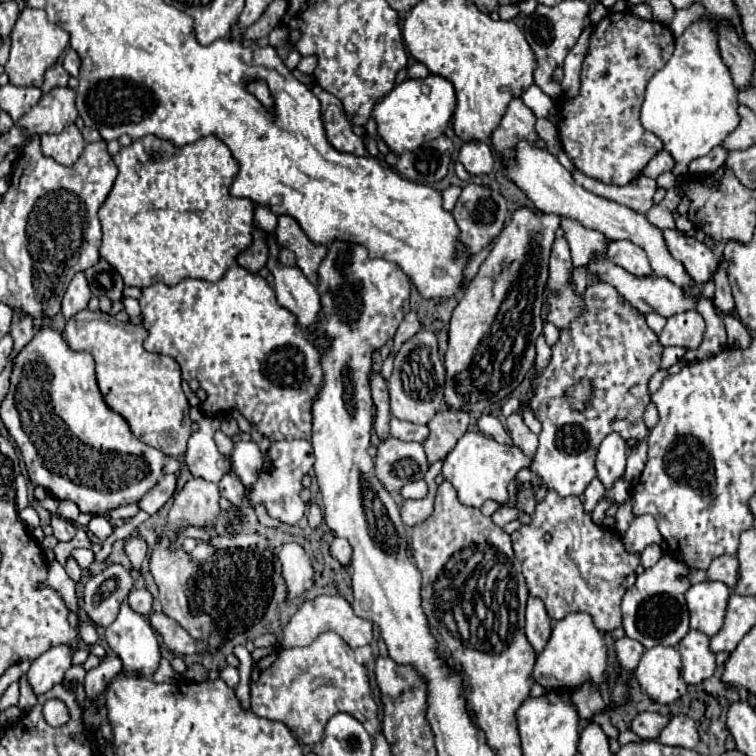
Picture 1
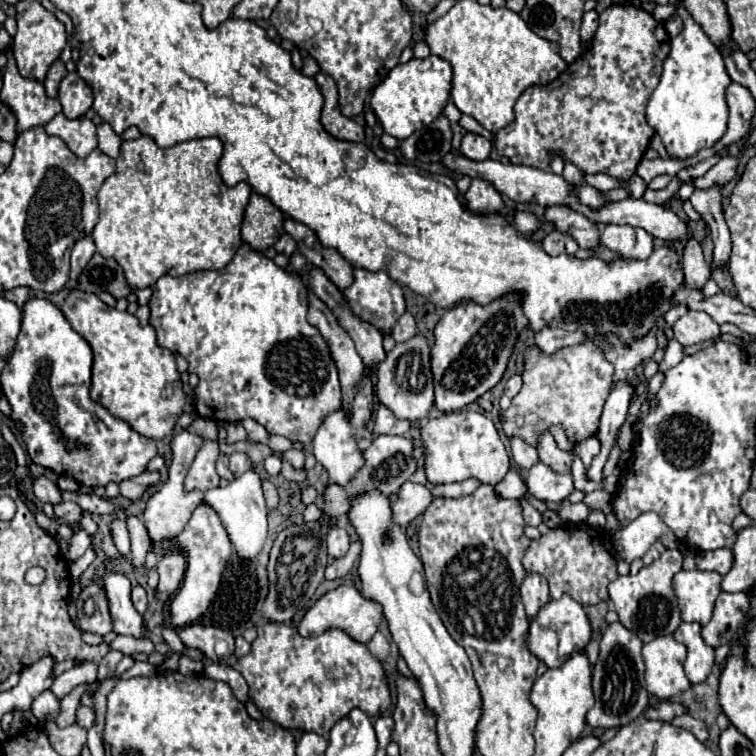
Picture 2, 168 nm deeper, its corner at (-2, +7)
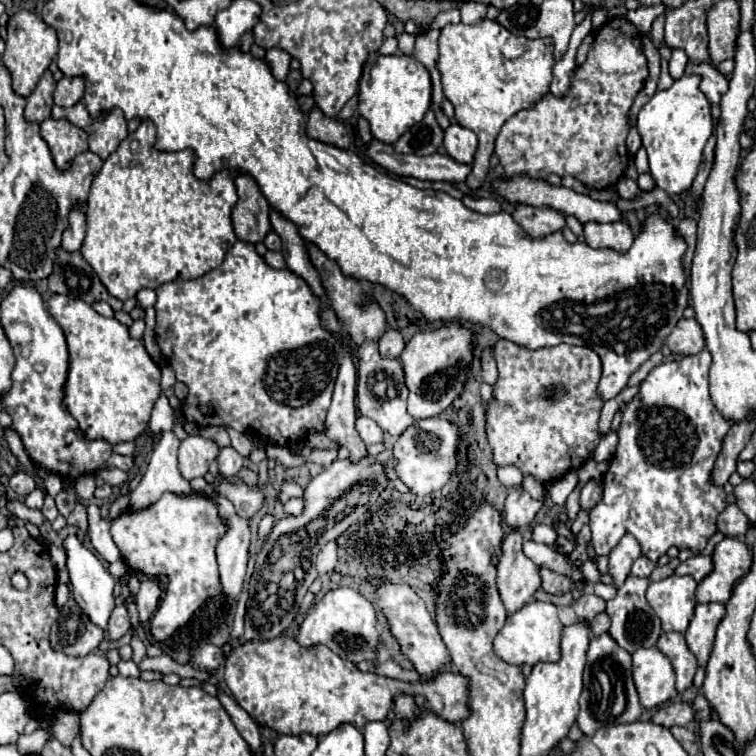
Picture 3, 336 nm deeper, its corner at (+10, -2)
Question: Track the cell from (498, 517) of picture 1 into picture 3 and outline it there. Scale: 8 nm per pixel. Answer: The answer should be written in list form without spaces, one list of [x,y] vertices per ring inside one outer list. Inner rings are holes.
[[[512,529],[504,537],[498,563],[498,589],[508,613],[516,613],[530,603],[538,587],[538,567],[522,553],[522,533]]]

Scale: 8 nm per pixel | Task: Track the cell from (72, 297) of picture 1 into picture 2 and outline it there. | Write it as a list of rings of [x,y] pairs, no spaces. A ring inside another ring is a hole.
[[[84,236],[74,244],[74,250],[72,250],[72,274],[70,274],[70,282],[66,284],[66,288],[72,290],[76,286],[82,268],[88,264],[88,260],[92,258],[94,252],[96,252],[96,248],[94,248],[94,240],[90,236]]]

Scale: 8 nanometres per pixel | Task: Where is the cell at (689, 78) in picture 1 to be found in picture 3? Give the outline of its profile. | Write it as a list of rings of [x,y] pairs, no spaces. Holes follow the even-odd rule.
[[[682,75],[664,91],[656,95],[640,109],[636,119],[636,129],[642,137],[642,145],[648,151],[650,175],[656,185],[670,195],[686,191],[702,163],[702,151],[712,135],[714,121],[710,115],[710,103],[700,91],[700,75]]]

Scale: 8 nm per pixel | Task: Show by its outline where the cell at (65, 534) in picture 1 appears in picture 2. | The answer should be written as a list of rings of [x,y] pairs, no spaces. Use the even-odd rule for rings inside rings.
[[[38,476],[32,482],[32,490],[34,490],[34,496],[40,498],[42,502],[52,502],[52,504],[60,504],[62,502],[58,486],[52,480],[48,480],[46,476]]]

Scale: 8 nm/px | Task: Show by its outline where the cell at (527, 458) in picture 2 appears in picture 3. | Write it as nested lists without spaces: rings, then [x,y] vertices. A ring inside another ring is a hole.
[[[526,475],[524,477],[524,481],[522,481],[522,487],[534,497],[534,499],[542,499],[546,493],[544,493],[544,485],[542,483],[538,483],[532,475]]]

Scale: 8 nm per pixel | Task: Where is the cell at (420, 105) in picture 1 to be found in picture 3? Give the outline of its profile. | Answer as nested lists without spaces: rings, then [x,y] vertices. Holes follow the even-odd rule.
[[[376,55],[370,65],[366,65],[364,75],[360,79],[360,97],[358,97],[358,113],[370,123],[374,139],[382,143],[396,143],[404,131],[424,119],[426,111],[432,103],[432,81],[430,71],[414,57],[392,55],[382,57]]]

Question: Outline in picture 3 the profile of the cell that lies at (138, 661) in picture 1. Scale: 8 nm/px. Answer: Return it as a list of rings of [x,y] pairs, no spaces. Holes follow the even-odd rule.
[[[70,535],[64,541],[64,549],[68,555],[68,573],[70,573],[70,583],[72,583],[72,595],[76,603],[82,607],[82,611],[90,617],[90,621],[100,627],[102,631],[108,629],[108,619],[110,613],[114,611],[114,577],[108,573],[108,569],[98,561],[98,557],[84,547],[84,543],[78,539],[78,535]],[[78,593],[82,593],[78,597]]]

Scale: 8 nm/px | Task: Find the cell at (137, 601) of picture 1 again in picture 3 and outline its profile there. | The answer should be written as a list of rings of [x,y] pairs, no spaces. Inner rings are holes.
[[[116,605],[116,609],[112,611],[112,617],[110,617],[110,625],[108,625],[108,637],[110,639],[120,639],[126,631],[130,629],[130,615],[128,615],[128,609],[126,605]]]

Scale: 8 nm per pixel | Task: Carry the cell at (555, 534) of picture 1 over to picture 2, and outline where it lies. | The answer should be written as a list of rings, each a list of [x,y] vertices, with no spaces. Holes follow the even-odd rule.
[[[562,526],[532,540],[522,564],[526,572],[538,572],[548,580],[550,598],[558,600],[562,594],[570,594],[580,604],[598,604],[600,600],[608,600],[608,584],[618,576],[610,534],[590,526]]]

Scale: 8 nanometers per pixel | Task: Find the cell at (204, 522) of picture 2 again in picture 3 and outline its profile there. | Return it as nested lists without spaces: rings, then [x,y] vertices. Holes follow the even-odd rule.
[[[198,493],[188,497],[164,495],[148,509],[122,513],[114,519],[110,531],[132,569],[166,577],[162,603],[152,615],[152,637],[156,641],[168,641],[208,597],[222,591],[214,547],[216,539],[220,539],[220,531],[224,531],[224,523],[220,523],[216,505],[208,497]]]

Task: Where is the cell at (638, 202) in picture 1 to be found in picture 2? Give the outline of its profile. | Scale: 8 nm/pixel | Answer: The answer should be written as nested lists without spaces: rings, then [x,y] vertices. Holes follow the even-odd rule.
[[[632,176],[630,182],[628,182],[628,186],[626,186],[626,190],[630,192],[632,198],[642,198],[642,194],[646,190],[646,182],[640,176]]]

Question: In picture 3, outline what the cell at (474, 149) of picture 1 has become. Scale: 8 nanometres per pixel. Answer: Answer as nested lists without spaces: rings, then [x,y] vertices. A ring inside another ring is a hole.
[[[450,125],[444,131],[444,147],[448,155],[458,163],[470,165],[474,161],[476,145],[478,145],[476,135],[470,129],[464,129],[460,125]]]

